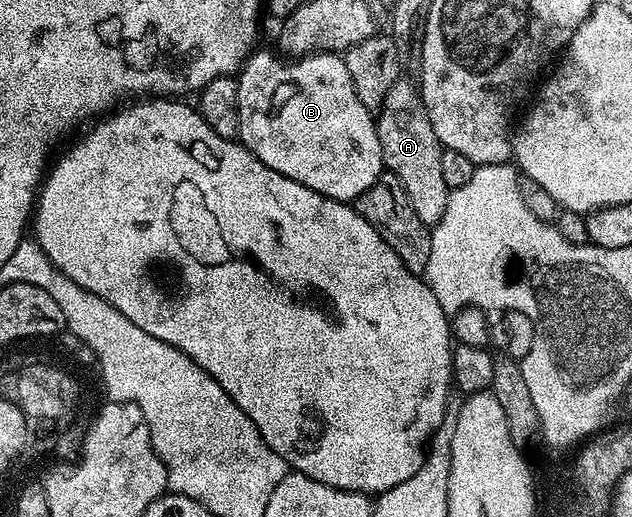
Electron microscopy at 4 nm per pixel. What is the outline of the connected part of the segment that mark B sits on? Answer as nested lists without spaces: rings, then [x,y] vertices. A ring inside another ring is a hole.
[[[253,51],[238,73],[239,143],[249,148],[266,166],[270,166],[271,171],[278,170],[278,174],[282,174],[286,178],[294,178],[294,182],[302,182],[302,186],[310,186],[310,190],[314,190],[323,196],[345,202],[355,202],[362,193],[370,190],[370,186],[374,186],[374,182],[379,178],[380,173],[385,171],[385,166],[382,158],[382,146],[378,146],[378,134],[376,133],[373,113],[369,112],[366,106],[362,106],[362,102],[354,90],[354,82],[350,78],[350,70],[346,70],[343,55],[335,52],[315,52],[312,56],[301,56],[288,62],[288,65],[284,65],[283,62],[285,63],[285,61],[275,51],[273,51],[274,53],[260,51]]]

